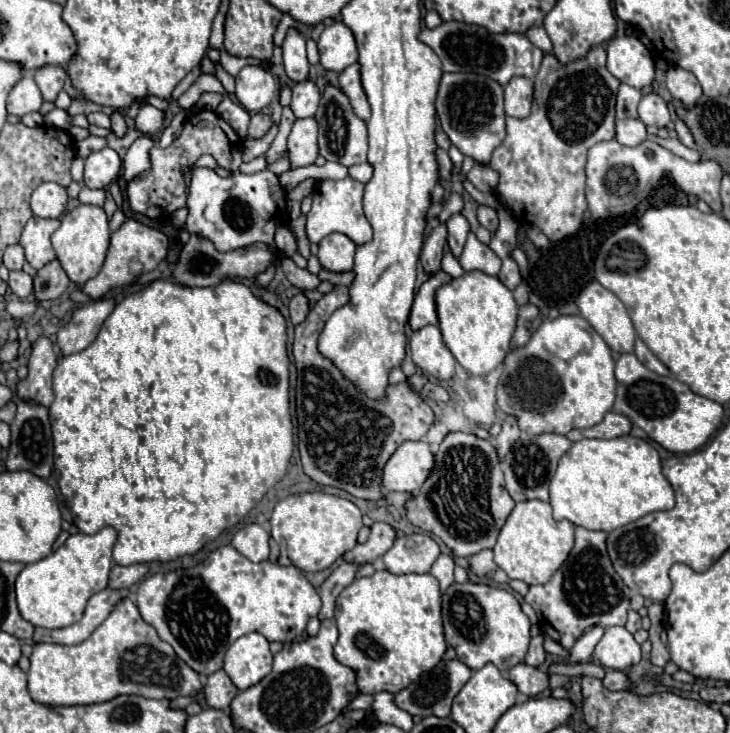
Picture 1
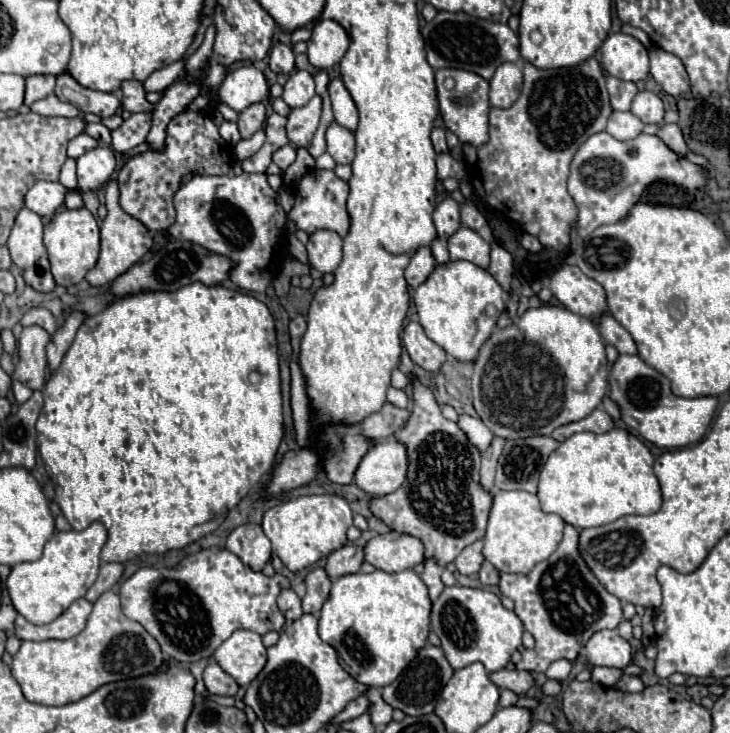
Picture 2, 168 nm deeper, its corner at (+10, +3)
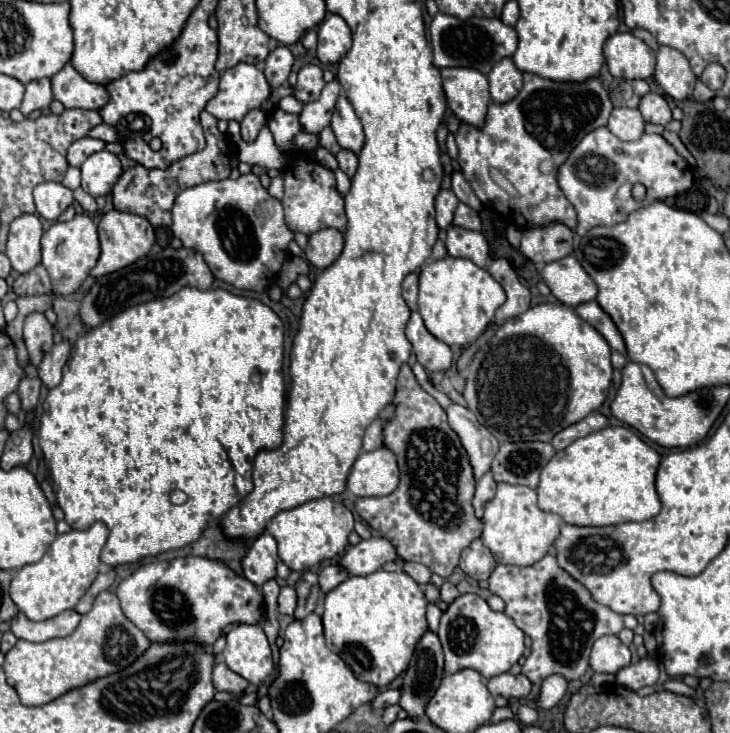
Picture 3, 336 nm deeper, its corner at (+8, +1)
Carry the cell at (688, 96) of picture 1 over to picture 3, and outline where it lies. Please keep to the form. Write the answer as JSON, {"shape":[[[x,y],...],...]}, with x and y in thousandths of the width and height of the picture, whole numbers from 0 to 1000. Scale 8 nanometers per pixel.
{"shape":[[[903,63],[899,68],[899,93],[895,106],[923,136],[945,134],[953,112],[953,104],[948,101],[937,74],[932,74],[918,63]]]}

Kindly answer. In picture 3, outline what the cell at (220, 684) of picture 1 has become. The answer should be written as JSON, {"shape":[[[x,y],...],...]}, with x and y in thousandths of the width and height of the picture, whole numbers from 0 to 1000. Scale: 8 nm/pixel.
{"shape":[[[299,900],[299,906],[293,909],[293,917],[290,917],[290,930],[293,930],[293,939],[301,941],[301,944],[315,944],[315,947],[332,947],[340,936],[340,930],[318,917],[304,900]]]}

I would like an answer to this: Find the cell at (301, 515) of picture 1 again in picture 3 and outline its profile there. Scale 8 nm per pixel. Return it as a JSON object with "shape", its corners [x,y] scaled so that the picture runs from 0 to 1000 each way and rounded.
{"shape":[[[436,679],[416,685],[400,696],[381,698],[364,715],[364,726],[373,729],[381,739],[384,764],[405,780],[422,778],[441,764],[452,764],[463,759],[477,745],[477,729],[485,723],[482,698],[458,679]]]}

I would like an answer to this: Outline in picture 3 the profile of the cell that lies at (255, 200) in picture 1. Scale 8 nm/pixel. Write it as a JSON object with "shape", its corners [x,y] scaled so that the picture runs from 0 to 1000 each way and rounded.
{"shape":[[[334,237],[326,246],[310,243],[299,248],[279,248],[274,254],[263,254],[247,262],[236,284],[236,317],[241,325],[249,327],[255,338],[266,338],[279,349],[296,379],[329,396],[345,398],[359,398],[373,387],[375,377],[384,371],[386,357],[395,352],[395,333],[403,325],[389,303],[389,286],[384,273],[367,265],[351,237]]]}

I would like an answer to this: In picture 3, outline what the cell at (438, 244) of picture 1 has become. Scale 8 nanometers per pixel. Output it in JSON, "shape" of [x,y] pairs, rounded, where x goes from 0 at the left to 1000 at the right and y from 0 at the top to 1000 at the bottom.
{"shape":[[[562,371],[562,374],[553,379],[551,404],[553,404],[556,415],[562,417],[562,423],[570,423],[570,409],[573,409],[573,374],[570,374],[570,371]]]}

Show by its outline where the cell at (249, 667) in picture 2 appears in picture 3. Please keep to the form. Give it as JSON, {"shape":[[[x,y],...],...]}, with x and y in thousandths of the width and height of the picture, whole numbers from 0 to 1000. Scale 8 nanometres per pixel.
{"shape":[[[329,851],[310,868],[310,909],[342,933],[359,933],[375,917],[367,870],[353,851]]]}

